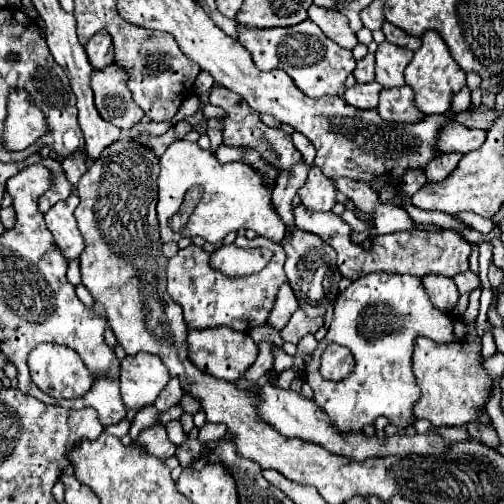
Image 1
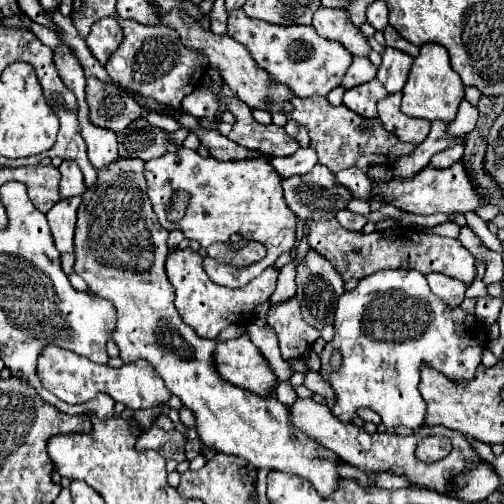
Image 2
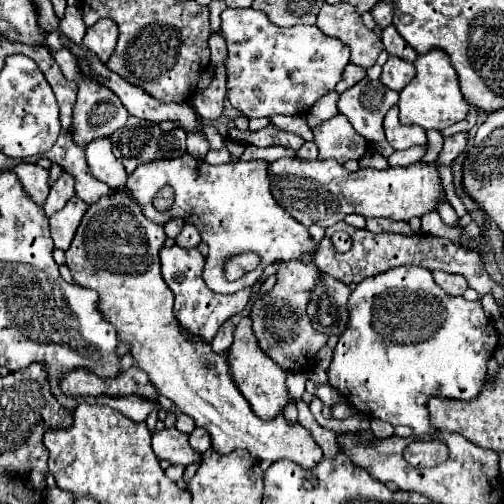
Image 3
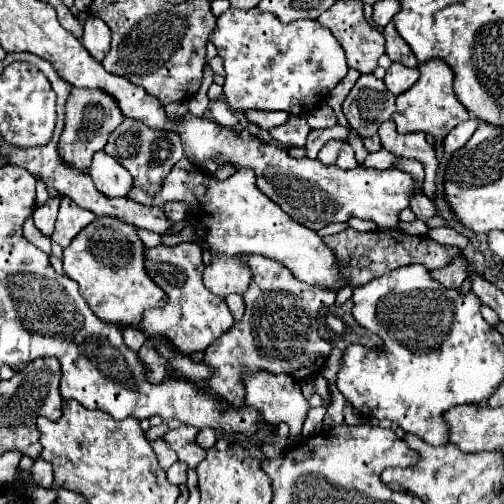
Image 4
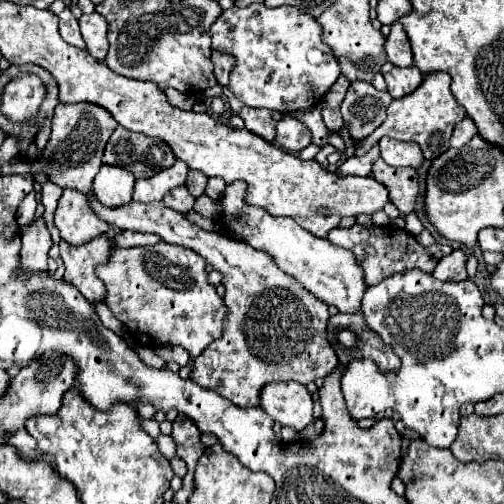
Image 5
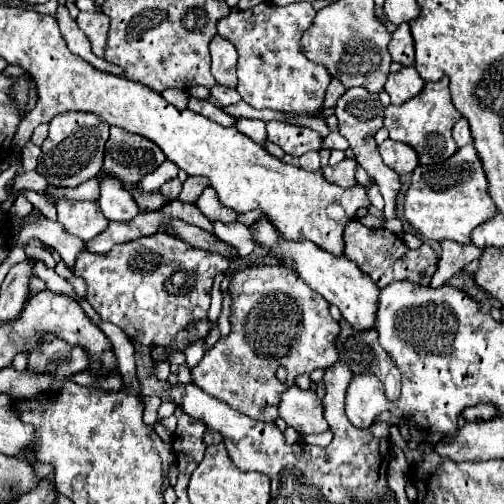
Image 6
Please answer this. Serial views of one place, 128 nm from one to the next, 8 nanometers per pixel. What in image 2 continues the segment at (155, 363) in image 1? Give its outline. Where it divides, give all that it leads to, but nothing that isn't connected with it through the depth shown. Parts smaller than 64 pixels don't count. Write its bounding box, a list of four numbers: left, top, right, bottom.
[38,344,170,408]

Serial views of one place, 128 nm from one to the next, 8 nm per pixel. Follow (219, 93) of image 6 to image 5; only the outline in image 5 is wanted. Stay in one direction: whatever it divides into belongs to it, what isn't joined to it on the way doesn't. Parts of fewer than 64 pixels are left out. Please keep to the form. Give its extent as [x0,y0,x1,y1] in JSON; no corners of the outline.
[224,88,282,142]

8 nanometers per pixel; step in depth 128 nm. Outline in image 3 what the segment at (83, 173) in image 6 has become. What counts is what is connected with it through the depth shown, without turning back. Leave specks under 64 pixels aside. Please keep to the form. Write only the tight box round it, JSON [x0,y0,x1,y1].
[54,48,128,146]

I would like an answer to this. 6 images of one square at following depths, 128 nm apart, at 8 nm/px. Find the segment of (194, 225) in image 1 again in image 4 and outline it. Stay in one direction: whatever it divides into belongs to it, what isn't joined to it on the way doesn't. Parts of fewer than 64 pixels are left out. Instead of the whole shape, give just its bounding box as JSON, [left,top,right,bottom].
[126,164,346,298]

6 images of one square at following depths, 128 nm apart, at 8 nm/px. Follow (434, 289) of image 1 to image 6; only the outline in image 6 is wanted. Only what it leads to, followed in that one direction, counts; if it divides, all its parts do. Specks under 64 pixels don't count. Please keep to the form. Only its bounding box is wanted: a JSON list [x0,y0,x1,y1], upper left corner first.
[430,240,483,288]

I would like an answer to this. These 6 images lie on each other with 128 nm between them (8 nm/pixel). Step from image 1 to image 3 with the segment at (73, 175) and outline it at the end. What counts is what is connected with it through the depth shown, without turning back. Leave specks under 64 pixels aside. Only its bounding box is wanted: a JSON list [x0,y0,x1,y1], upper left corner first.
[44,172,76,216]

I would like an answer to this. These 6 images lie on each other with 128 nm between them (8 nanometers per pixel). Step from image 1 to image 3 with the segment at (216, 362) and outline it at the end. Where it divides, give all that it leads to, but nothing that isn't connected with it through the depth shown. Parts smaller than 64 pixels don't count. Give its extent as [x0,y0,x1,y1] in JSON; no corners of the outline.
[226,316,292,418]

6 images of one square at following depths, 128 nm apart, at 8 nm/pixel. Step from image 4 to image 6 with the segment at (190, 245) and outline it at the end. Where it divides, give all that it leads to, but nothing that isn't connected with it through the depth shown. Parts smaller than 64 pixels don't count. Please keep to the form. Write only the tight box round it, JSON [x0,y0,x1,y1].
[74,234,228,368]

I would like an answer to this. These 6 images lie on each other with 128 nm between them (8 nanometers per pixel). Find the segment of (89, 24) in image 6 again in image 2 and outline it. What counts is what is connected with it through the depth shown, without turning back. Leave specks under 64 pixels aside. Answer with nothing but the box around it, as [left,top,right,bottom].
[86,18,122,64]

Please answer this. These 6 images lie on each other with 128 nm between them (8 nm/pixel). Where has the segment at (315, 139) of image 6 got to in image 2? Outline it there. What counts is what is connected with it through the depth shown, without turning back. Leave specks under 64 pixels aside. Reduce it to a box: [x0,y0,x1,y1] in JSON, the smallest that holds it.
[224,98,300,156]

